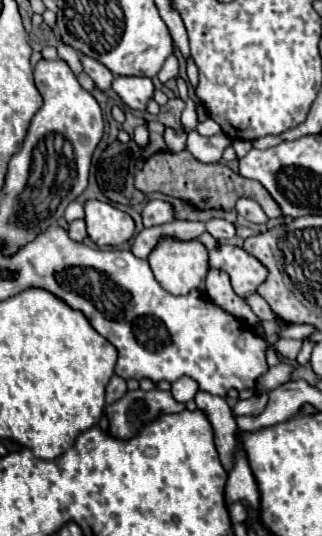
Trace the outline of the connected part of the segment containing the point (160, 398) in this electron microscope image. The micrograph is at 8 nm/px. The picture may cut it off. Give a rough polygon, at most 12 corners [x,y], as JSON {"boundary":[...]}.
{"boundary":[[129,390],[105,408],[109,436],[131,440],[185,404],[171,392]]}

